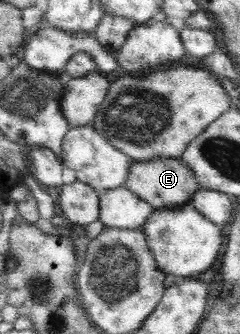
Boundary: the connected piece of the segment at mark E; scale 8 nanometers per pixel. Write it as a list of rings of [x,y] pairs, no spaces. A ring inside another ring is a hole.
[[[155,158],[132,163],[127,186],[134,194],[146,199],[155,209],[184,205],[193,200],[193,195],[201,188],[194,171],[182,158]]]

